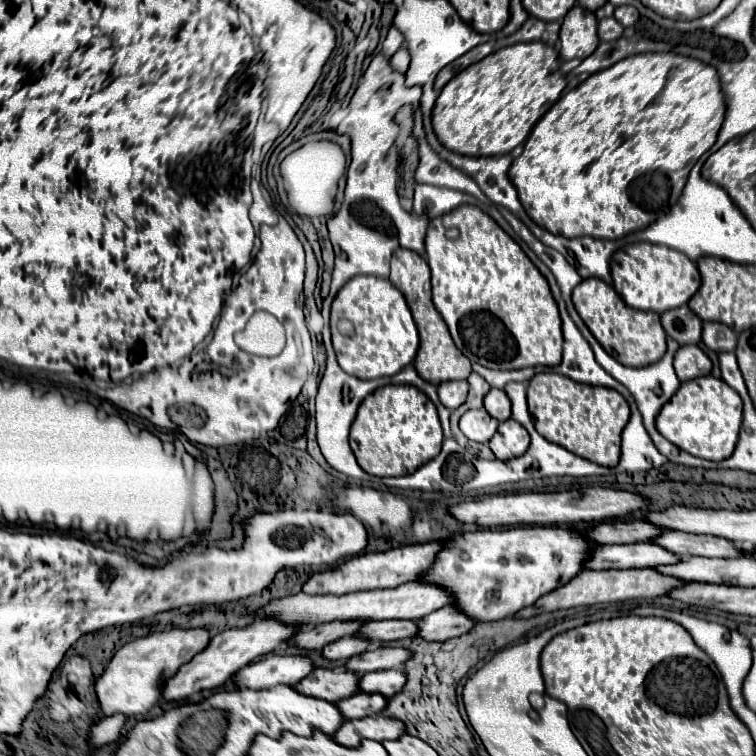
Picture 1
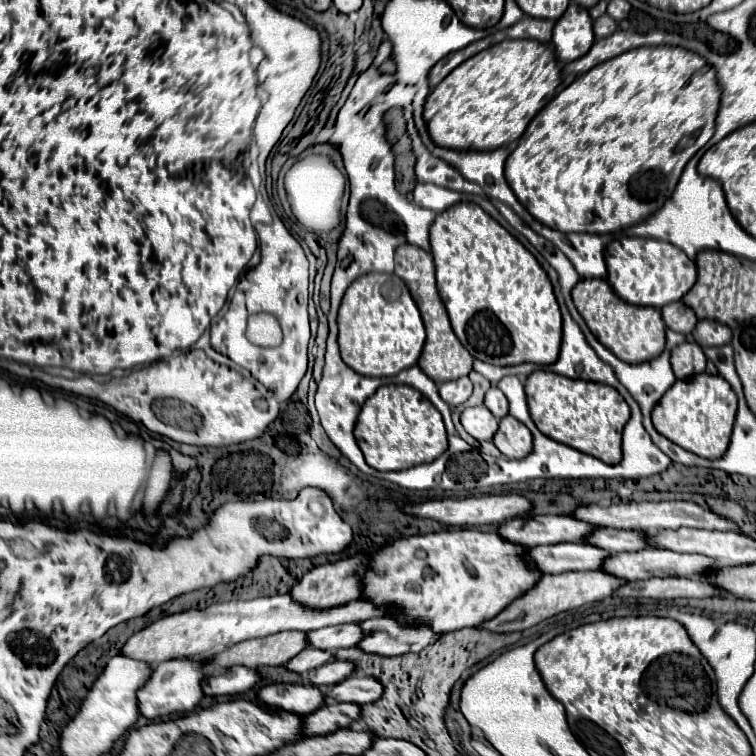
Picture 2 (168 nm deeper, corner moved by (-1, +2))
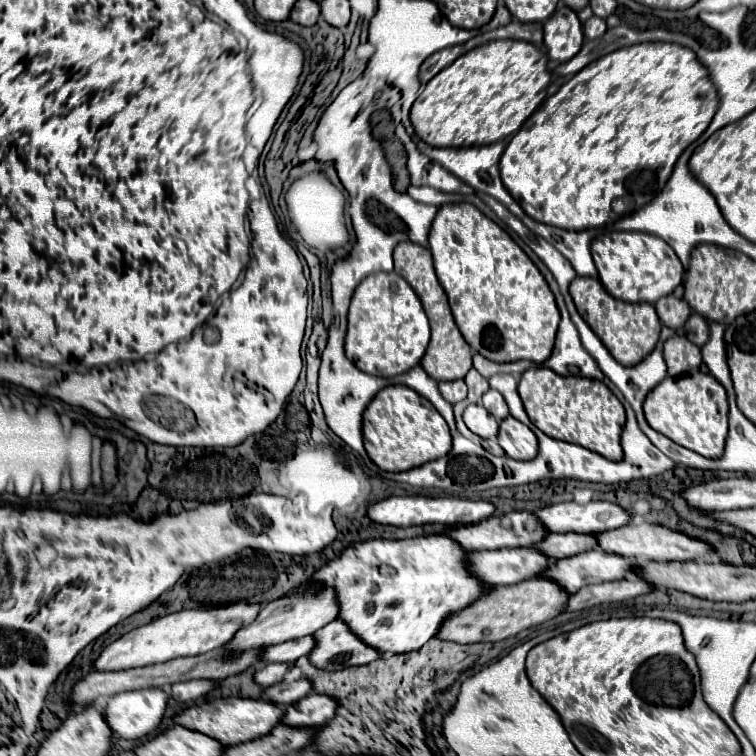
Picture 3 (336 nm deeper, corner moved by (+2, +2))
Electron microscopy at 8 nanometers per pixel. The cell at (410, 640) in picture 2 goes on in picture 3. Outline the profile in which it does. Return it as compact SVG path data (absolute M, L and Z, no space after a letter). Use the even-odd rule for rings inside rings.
M339 620L329 622L327 626L319 628L315 634L315 650L307 656L311 664L315 664L317 654L317 668L327 672L345 670L349 666L363 666L373 662L379 652L371 650Z

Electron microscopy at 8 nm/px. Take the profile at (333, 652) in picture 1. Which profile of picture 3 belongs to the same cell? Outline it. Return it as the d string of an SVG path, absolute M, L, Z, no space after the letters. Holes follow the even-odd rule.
M265 664L265 666L257 666L255 674L253 674L253 680L263 686L263 688L269 688L277 682L283 680L283 676L291 670L293 666L291 664Z

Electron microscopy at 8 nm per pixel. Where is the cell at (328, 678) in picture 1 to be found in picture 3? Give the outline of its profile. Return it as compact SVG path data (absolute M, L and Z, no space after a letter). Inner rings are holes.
M215 698L211 702L191 706L191 708L183 710L181 714L175 714L171 720L173 720L173 724L183 726L187 730L199 730L201 734L207 734L207 736L215 738L217 742L223 742L225 748L229 748L229 746L235 746L235 744L255 740L263 734L269 734L271 728L281 722L281 716L283 716L283 712L275 704L265 702L265 700Z

